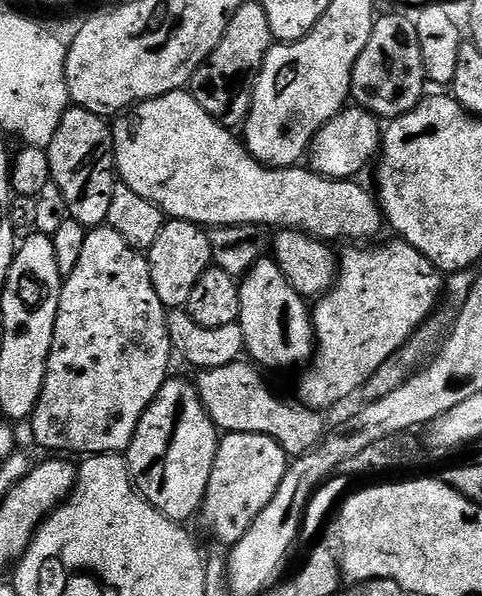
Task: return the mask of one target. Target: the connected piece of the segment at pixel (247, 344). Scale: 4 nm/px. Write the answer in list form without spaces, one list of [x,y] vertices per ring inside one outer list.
[[[265,258],[257,262],[249,272],[239,281],[240,286],[240,318],[238,323],[242,326],[245,353],[261,369],[267,368],[292,368],[295,364],[304,366],[311,361],[314,355],[314,333],[312,330],[312,315],[305,297],[299,296],[290,286],[282,270],[276,265],[275,259]]]

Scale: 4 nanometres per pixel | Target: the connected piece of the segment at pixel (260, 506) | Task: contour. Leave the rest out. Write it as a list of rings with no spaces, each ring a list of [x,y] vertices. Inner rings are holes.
[[[229,432],[220,436],[220,445],[216,447],[216,457],[214,458],[214,470],[210,470],[210,486],[206,486],[206,498],[202,509],[204,524],[221,540],[225,546],[231,546],[254,526],[254,518],[270,506],[270,498],[278,494],[278,486],[282,486],[282,478],[288,473],[290,458],[274,442],[274,438],[266,438],[262,434],[234,434]]]

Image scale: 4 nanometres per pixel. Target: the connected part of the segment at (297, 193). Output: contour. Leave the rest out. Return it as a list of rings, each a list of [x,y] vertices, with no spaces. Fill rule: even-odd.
[[[191,91],[168,92],[152,100],[142,100],[117,115],[111,126],[119,179],[134,190],[134,194],[142,194],[146,202],[154,202],[154,206],[164,211],[165,217],[185,220],[208,230],[235,224],[258,224],[272,227],[272,230],[306,232],[325,242],[368,242],[371,236],[385,231],[386,221],[380,211],[379,199],[369,189],[368,193],[362,185],[356,184],[360,182],[355,179],[330,180],[308,166],[267,168],[259,164],[244,147],[241,137],[206,114]]]

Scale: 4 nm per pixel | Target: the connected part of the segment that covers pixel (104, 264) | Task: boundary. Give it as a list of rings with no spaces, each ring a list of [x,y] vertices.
[[[101,226],[91,229],[82,242],[82,254],[78,257],[78,266],[69,276],[64,277],[64,285],[60,288],[60,301],[58,302],[58,318],[54,322],[54,338],[50,346],[50,358],[46,362],[46,382],[42,382],[42,394],[38,398],[38,406],[30,417],[32,436],[44,448],[49,448],[52,454],[70,454],[77,452],[80,458],[90,456],[111,456],[113,454],[127,453],[130,442],[138,430],[138,422],[142,414],[154,402],[158,390],[170,379],[168,363],[174,360],[172,343],[168,337],[168,312],[164,303],[154,294],[154,282],[150,278],[148,257],[143,252],[137,252],[112,228]]]

